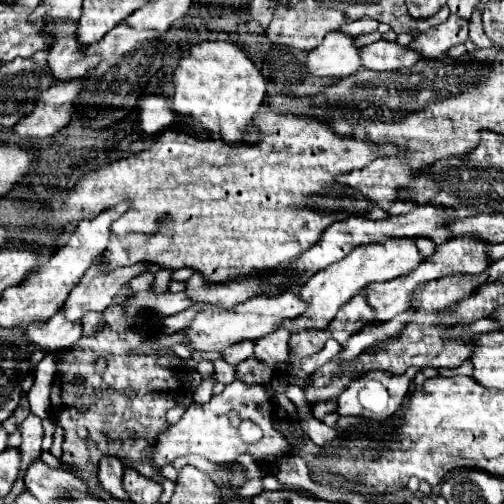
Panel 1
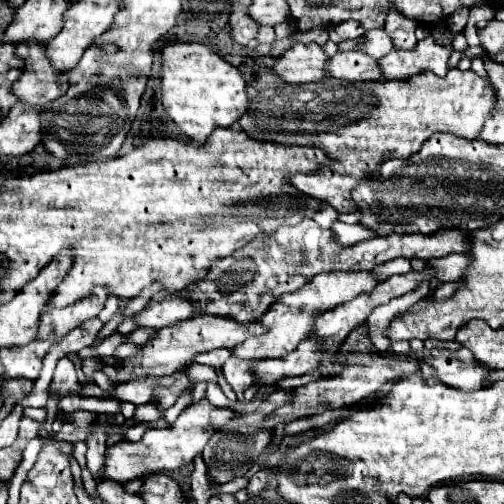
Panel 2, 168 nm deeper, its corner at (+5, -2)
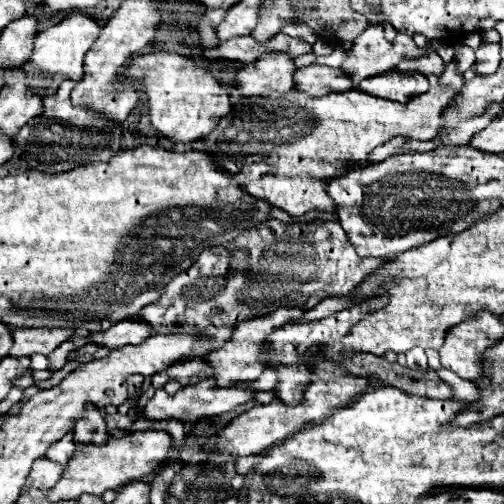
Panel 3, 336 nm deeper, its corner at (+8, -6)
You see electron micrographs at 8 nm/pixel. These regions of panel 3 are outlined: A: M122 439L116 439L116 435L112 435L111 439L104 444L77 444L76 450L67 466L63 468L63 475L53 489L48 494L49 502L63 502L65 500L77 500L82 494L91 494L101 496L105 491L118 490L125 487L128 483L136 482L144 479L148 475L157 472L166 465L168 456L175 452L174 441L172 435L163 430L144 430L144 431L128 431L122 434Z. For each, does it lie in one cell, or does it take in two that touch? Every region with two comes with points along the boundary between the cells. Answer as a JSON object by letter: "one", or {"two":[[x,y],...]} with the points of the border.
{"A":"one"}

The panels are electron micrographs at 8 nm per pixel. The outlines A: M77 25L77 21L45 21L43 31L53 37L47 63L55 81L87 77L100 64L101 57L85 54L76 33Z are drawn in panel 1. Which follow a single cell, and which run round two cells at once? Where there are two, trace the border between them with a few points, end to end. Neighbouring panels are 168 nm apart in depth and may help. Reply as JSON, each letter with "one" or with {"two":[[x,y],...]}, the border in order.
{"A":"one"}

